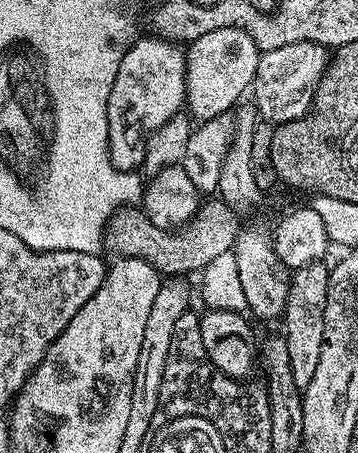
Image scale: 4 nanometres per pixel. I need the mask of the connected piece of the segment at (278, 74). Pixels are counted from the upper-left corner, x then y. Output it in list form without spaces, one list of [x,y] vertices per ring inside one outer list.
[[[316,42],[286,44],[286,48],[263,51],[258,60],[258,68],[250,91],[250,98],[255,105],[257,115],[271,124],[298,120],[312,107],[316,85],[319,84],[329,61],[329,51]]]

